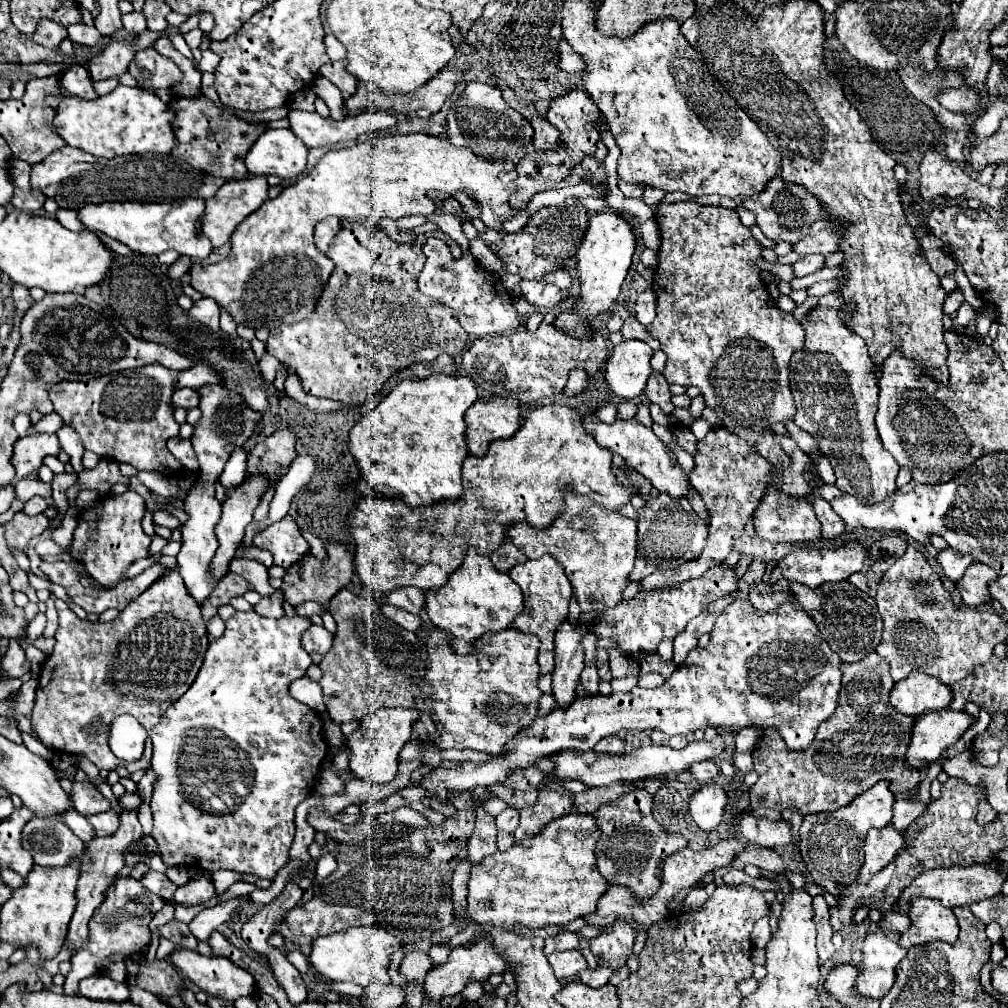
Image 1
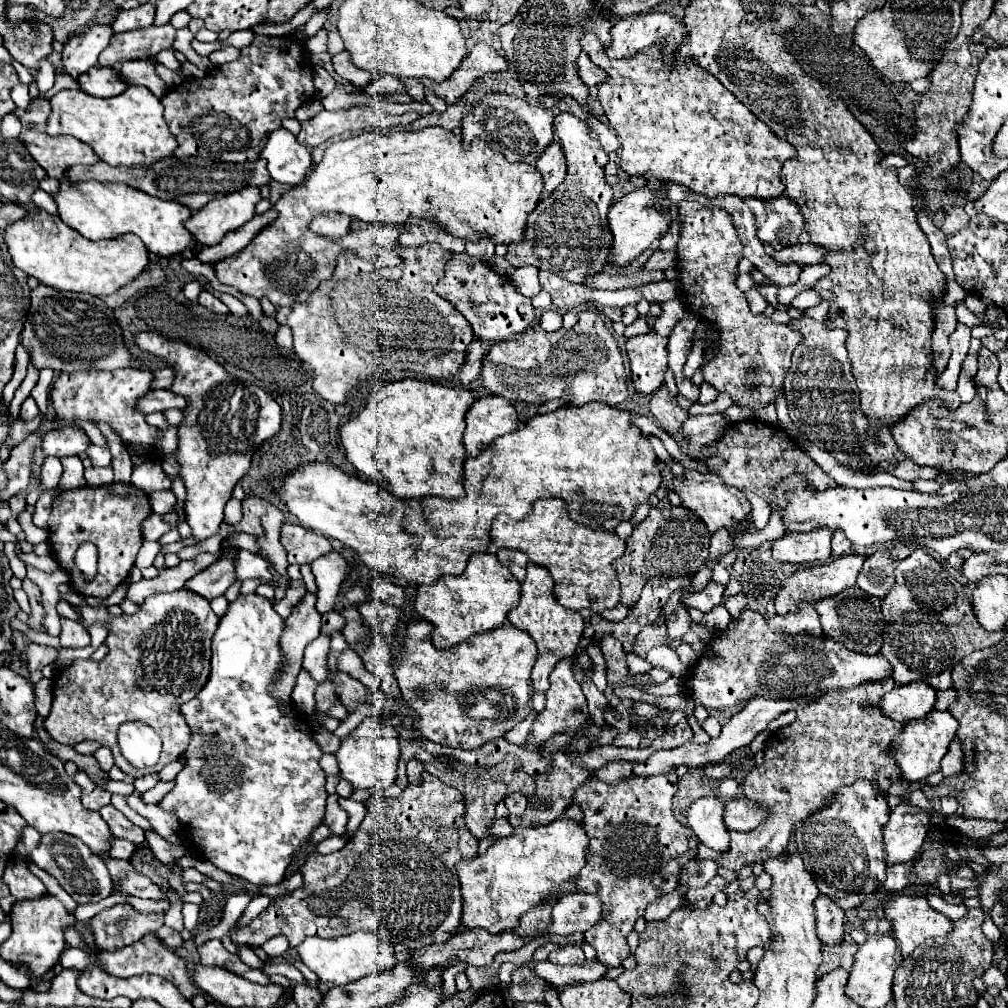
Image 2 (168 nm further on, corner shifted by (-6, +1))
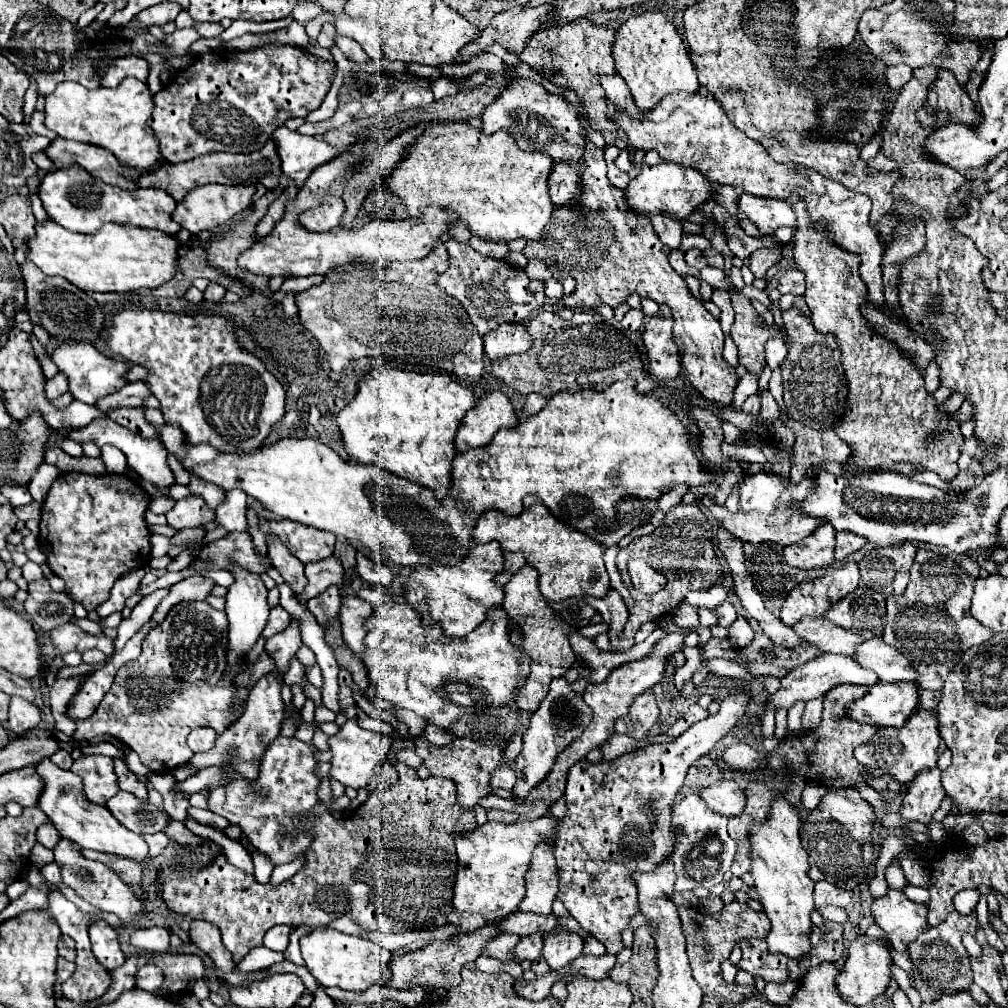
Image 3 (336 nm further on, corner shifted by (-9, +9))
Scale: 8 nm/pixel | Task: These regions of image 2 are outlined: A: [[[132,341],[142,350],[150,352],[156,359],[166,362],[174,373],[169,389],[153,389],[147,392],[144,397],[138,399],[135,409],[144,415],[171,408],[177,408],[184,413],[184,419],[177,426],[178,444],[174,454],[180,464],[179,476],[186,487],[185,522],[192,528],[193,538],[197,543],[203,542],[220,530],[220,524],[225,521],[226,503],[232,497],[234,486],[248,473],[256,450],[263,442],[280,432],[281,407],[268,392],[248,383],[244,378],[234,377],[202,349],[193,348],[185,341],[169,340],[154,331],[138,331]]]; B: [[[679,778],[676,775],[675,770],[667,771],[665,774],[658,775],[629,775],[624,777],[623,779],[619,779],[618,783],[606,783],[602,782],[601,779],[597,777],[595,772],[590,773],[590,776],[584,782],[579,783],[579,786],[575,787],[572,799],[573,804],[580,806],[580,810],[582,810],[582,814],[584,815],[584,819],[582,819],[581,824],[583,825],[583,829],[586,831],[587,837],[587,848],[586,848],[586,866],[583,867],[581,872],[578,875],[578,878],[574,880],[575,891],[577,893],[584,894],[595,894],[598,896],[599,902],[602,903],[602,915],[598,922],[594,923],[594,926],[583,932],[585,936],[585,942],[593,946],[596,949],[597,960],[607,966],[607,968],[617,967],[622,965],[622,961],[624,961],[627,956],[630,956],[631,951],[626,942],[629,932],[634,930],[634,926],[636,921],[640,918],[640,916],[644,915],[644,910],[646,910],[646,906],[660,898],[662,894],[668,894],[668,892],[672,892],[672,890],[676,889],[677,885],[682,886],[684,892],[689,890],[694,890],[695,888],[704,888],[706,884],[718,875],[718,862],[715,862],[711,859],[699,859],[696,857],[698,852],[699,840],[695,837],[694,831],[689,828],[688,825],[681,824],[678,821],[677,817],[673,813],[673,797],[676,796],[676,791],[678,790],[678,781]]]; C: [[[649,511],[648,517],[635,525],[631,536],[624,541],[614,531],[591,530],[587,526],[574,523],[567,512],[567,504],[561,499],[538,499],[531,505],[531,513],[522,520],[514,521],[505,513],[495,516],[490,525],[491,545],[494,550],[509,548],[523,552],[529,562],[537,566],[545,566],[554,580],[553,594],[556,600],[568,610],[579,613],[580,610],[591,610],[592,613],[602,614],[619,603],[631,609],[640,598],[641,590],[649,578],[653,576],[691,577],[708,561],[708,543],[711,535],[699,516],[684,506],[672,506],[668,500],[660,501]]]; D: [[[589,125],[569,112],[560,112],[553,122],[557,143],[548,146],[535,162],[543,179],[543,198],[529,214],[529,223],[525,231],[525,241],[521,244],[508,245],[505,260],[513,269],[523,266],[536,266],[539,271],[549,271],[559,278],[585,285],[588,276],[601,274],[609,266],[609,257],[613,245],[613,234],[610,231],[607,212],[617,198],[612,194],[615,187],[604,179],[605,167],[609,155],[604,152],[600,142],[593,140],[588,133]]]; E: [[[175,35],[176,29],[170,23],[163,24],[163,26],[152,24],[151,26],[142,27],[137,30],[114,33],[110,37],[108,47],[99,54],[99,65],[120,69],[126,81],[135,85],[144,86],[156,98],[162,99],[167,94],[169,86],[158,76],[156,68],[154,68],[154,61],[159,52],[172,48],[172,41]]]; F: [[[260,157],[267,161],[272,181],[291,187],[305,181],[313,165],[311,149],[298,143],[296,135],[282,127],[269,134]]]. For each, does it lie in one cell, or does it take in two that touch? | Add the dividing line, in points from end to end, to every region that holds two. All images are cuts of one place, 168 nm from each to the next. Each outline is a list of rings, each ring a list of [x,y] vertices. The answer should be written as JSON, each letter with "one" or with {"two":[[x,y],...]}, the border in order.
{"A":{"two":[[169,389],[170,392],[178,393],[186,400],[186,404],[182,409]]},"B":{"two":[[695,856],[690,857],[679,868],[677,874],[678,884]]},"C":{"two":[[625,540],[624,551],[612,564],[619,584],[620,602]]},"D":{"two":[[558,142],[564,157],[566,175],[553,192],[544,194]]},"E":{"two":[[154,59],[151,57],[130,59],[124,61],[119,68]]},"F":"one"}

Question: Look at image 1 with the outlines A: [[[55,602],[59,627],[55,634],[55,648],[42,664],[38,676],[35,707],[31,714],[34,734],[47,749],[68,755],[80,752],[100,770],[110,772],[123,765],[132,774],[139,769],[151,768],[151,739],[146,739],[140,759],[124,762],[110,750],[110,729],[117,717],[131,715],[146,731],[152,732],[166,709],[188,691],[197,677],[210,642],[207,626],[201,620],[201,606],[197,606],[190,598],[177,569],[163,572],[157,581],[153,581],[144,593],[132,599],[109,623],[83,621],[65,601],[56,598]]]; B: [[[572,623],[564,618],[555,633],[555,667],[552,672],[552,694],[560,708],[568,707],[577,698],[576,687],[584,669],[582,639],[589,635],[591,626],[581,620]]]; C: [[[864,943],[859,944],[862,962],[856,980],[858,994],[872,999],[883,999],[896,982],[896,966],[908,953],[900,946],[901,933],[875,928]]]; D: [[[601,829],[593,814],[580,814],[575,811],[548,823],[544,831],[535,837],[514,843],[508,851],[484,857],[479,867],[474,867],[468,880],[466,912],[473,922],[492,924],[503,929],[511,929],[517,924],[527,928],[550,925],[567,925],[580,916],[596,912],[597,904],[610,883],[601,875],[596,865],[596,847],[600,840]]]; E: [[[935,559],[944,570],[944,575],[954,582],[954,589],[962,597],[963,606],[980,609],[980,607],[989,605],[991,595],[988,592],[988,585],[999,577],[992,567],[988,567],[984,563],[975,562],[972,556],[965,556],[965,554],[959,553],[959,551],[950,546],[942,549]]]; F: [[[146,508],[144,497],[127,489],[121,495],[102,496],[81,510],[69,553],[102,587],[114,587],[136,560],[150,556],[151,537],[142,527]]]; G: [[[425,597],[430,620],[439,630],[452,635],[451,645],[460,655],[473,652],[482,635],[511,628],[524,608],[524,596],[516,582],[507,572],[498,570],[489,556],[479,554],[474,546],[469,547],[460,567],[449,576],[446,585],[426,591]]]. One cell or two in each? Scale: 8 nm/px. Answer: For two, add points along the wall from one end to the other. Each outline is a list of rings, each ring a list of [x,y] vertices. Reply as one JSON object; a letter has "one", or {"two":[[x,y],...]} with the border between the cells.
{"A":"one","B":"one","C":"one","D":"one","E":{"two":[[975,562],[959,578],[953,581]]},"F":"one","G":"one"}

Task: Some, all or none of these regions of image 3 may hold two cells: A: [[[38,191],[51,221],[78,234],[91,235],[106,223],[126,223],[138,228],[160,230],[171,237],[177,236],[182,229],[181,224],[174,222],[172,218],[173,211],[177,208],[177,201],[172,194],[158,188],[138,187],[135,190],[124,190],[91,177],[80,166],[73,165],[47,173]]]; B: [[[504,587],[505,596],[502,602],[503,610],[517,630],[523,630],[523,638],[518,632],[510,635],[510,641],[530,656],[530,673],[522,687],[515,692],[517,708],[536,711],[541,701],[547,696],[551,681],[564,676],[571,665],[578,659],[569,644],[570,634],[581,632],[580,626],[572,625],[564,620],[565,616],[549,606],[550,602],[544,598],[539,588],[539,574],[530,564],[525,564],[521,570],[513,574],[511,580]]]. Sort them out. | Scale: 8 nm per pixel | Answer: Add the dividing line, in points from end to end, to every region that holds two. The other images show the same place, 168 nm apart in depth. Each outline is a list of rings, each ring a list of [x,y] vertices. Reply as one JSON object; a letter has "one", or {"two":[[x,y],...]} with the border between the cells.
{"A":"one","B":"one"}

